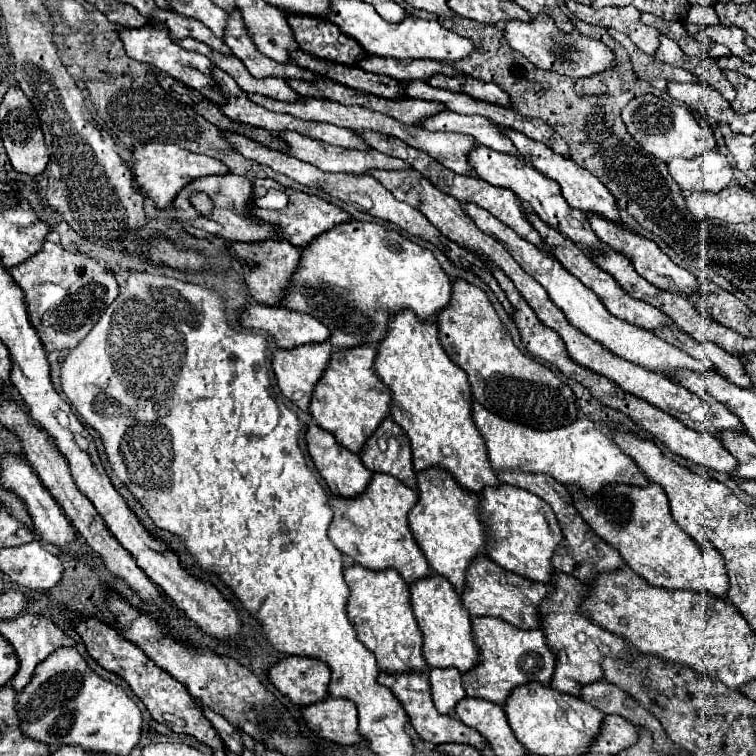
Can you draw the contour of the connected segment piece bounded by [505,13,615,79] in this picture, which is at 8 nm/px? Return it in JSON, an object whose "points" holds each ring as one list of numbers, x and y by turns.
{"points":[[539,13,529,23,507,21,505,37,507,37,509,45,515,51,523,53,535,67,555,71,555,73,571,77,571,79,593,77,615,65,615,55,607,45,603,45,601,41,595,41,595,39,589,39,585,35,579,35,579,33,563,33,557,29,553,19,543,13]]}

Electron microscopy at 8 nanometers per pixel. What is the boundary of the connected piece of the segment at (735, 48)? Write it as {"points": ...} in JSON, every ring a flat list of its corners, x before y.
{"points":[[723,25,707,27,707,35,715,43,727,45,733,51,733,55,737,55,741,59,749,59,749,53,753,53,749,47,745,47,745,43,743,43,745,33,741,29,737,29,737,27,723,27]]}

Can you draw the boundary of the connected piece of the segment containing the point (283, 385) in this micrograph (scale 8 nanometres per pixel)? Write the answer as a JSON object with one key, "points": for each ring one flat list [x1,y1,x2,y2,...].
{"points":[[311,343,293,349,275,349,271,357,273,373,281,393,301,411,307,411,311,391,331,357,331,343]]}

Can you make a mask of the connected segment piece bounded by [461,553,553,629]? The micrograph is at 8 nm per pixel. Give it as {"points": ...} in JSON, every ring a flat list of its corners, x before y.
{"points":[[483,553,477,555,471,563,473,565,469,565,467,569,467,581,461,593,461,605,471,615,491,615,505,619,519,629,539,629,539,605,553,589,549,583,535,583,521,575,509,573]]}

